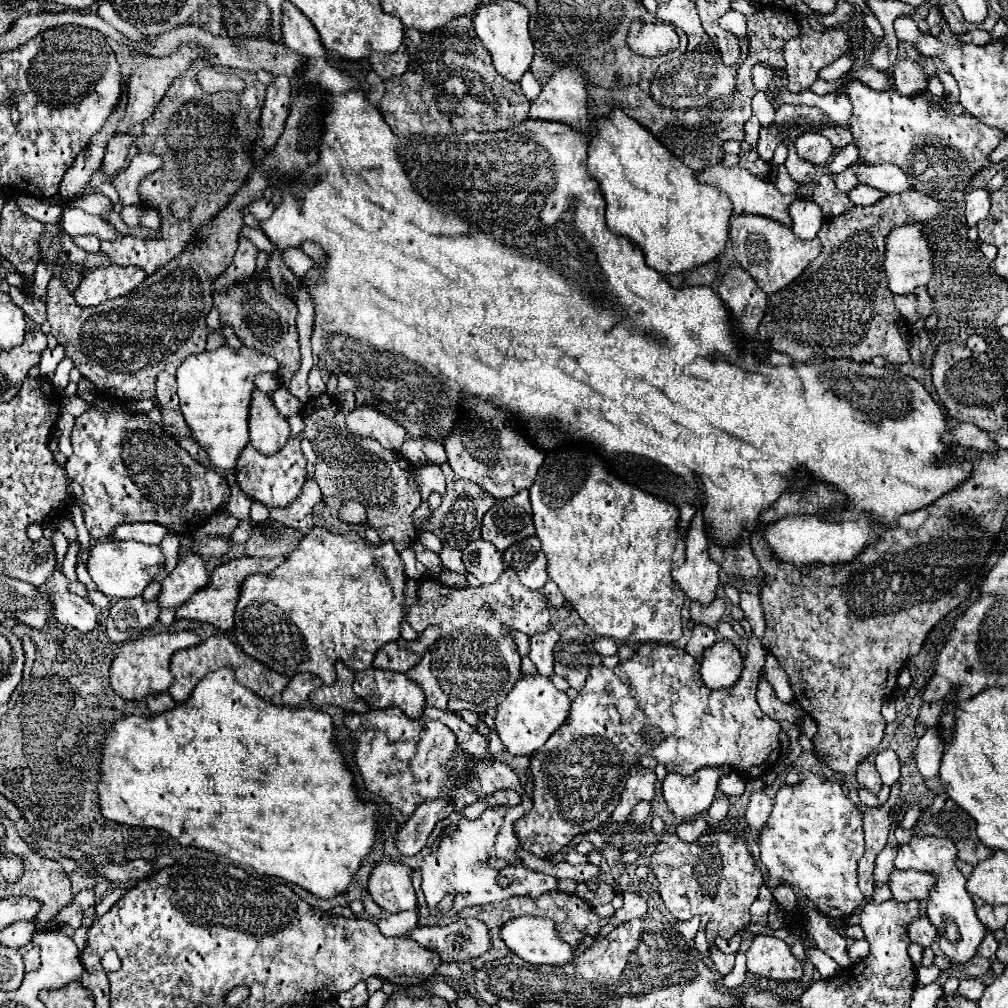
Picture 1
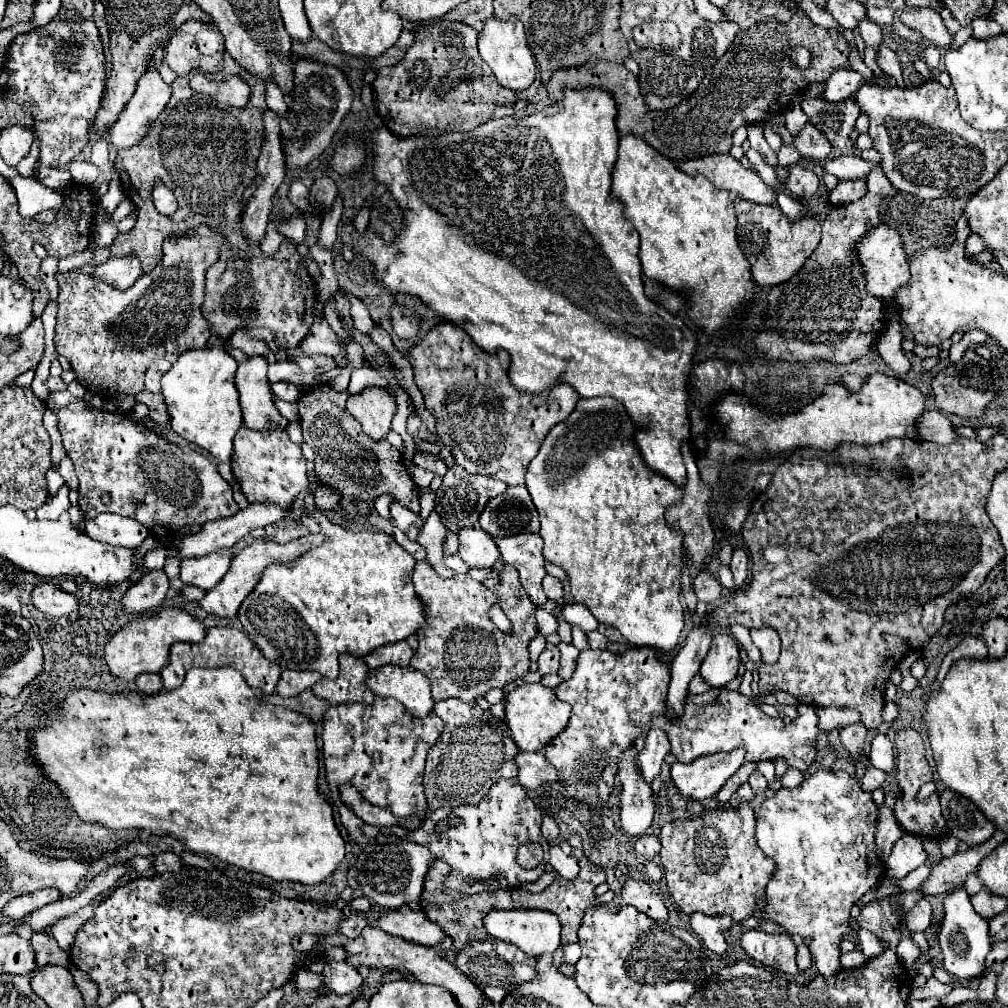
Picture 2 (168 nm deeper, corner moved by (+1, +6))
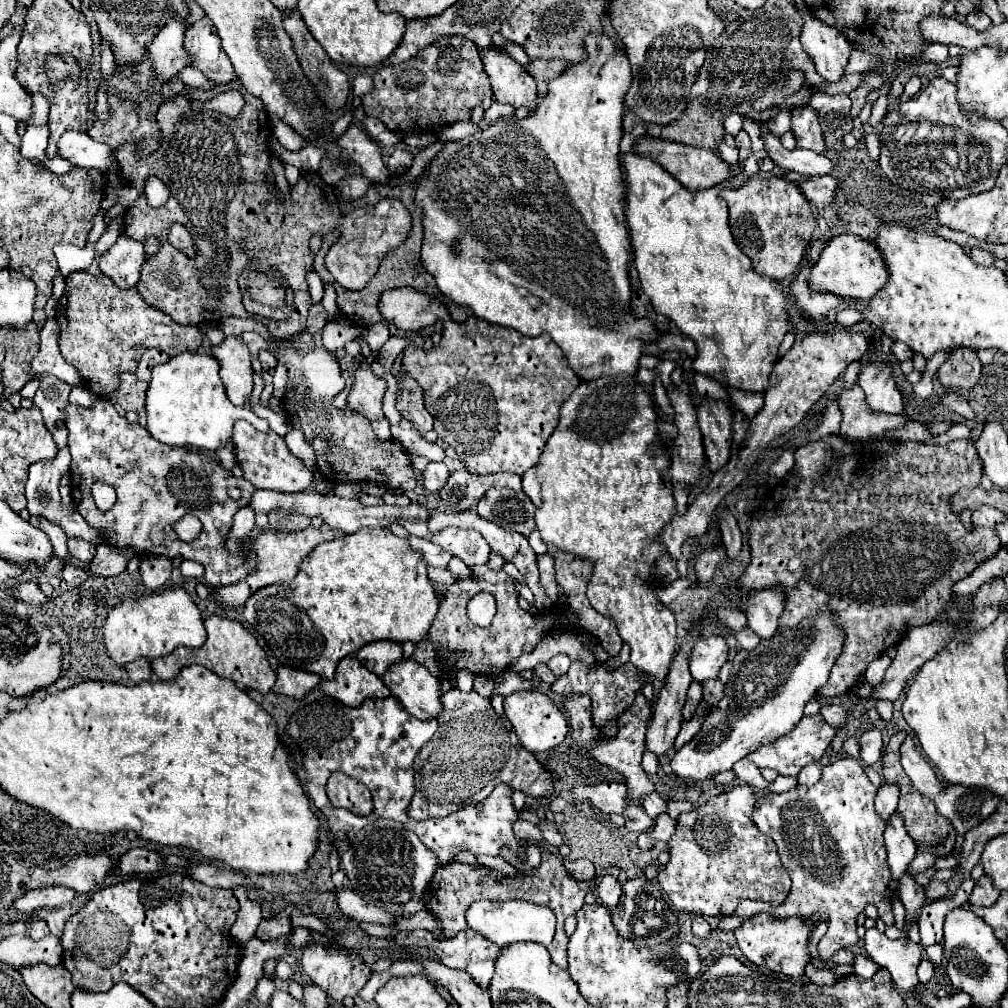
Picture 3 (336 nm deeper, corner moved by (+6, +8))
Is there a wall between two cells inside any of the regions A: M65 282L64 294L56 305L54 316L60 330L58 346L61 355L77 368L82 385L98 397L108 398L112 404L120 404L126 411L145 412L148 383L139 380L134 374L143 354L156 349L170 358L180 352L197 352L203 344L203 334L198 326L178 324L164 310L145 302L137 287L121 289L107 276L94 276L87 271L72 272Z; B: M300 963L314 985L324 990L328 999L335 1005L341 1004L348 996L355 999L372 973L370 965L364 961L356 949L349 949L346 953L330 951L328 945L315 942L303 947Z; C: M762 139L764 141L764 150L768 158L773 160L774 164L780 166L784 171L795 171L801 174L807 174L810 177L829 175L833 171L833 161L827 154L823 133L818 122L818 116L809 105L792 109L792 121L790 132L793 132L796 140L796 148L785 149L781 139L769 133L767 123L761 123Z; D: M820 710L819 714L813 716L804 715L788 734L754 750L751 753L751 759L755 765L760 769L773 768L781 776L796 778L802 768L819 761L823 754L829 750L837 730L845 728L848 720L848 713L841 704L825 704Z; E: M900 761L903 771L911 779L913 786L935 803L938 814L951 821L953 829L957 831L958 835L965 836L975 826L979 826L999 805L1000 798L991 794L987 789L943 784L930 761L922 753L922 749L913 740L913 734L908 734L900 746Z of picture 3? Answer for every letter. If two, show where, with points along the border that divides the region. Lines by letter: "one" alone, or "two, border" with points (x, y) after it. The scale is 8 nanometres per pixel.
A: two, border (133, 373), (124, 372), (119, 377), (118, 386), (108, 397)
B: one
C: two, border (796, 147), (812, 149), (816, 153), (826, 154)
D: two, border (820, 713), (827, 722), (836, 730)
E: one

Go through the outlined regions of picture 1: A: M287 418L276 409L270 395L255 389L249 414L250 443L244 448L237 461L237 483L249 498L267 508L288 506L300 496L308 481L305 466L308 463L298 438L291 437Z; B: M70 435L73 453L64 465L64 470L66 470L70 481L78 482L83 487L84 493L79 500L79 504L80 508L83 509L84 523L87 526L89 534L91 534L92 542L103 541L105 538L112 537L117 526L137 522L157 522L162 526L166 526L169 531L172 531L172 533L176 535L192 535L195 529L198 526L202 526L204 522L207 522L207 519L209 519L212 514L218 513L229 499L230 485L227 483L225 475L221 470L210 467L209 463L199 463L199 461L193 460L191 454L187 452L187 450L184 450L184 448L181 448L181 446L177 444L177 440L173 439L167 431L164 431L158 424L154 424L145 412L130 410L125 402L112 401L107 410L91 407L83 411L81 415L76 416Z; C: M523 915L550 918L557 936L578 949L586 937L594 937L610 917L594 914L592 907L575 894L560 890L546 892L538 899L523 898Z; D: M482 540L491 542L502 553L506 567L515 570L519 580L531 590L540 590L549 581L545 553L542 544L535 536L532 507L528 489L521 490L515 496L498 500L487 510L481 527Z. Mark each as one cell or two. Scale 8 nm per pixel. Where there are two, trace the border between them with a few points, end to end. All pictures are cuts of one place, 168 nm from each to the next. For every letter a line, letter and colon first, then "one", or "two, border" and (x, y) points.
A: two, border (290, 436), (285, 445), (270, 456), (265, 456), (249, 443)
B: one
C: one
D: two, border (534, 535), (531, 534), (524, 537), (501, 552)

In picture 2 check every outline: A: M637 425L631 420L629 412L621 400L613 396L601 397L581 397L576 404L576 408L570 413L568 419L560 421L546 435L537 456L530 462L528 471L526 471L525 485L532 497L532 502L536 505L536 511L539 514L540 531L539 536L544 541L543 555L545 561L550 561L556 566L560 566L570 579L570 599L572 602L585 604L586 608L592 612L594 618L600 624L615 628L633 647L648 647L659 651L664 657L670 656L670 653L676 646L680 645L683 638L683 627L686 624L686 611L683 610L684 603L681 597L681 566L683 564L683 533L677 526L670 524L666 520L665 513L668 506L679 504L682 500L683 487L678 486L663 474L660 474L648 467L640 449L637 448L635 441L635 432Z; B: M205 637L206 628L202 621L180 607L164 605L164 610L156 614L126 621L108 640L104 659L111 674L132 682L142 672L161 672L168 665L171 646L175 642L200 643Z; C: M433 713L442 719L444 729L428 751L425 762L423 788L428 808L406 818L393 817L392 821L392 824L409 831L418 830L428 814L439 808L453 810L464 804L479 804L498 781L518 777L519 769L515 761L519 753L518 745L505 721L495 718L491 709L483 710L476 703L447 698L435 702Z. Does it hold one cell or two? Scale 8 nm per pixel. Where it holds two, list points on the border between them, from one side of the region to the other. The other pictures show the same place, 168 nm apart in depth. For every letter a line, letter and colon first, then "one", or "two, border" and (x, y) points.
A: one
B: one
C: one

